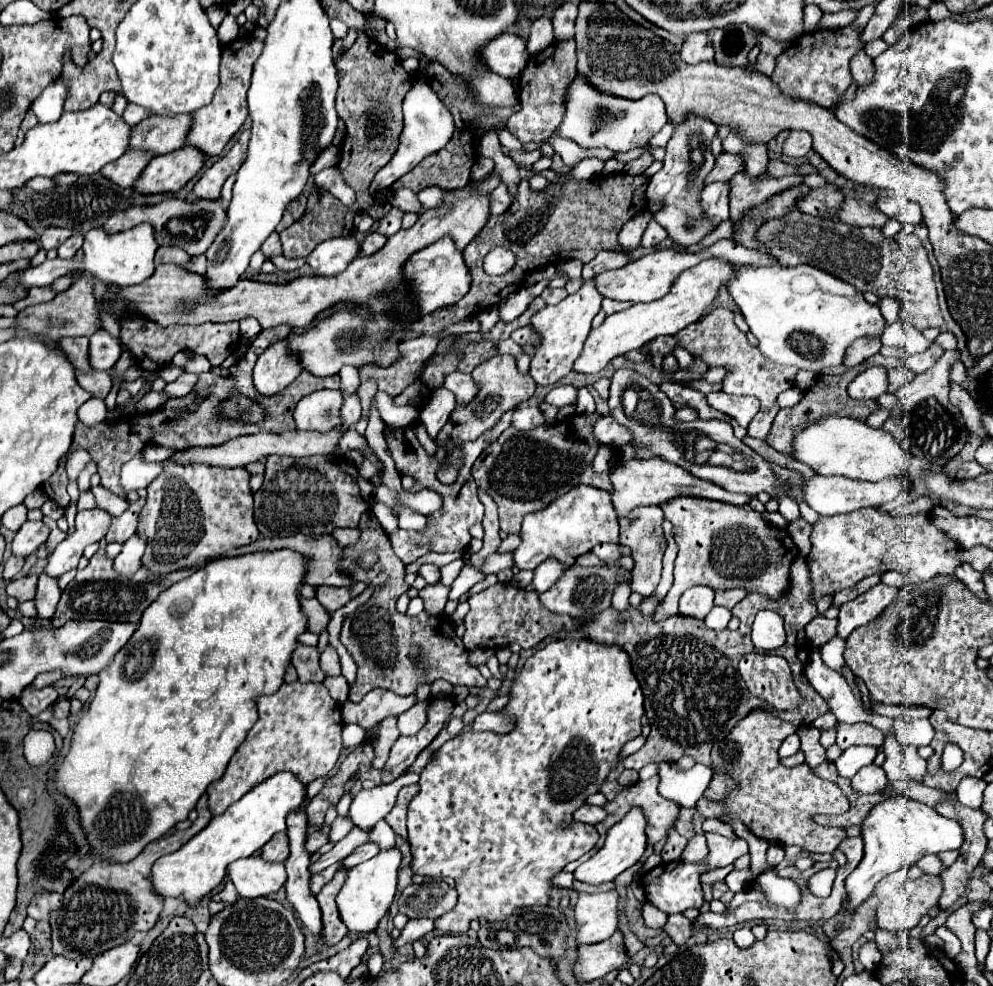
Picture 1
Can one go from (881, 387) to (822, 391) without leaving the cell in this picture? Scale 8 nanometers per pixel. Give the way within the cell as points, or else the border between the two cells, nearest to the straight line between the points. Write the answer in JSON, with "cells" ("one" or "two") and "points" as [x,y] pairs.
{"cells":"two","points":[[876,401],[871,399],[855,400],[851,398],[848,393],[848,385],[868,367],[882,366],[887,369]]}

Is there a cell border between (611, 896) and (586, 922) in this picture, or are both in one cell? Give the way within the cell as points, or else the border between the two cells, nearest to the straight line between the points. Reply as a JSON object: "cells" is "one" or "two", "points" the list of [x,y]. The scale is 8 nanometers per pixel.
{"cells":"one","points":[[598,911]]}

